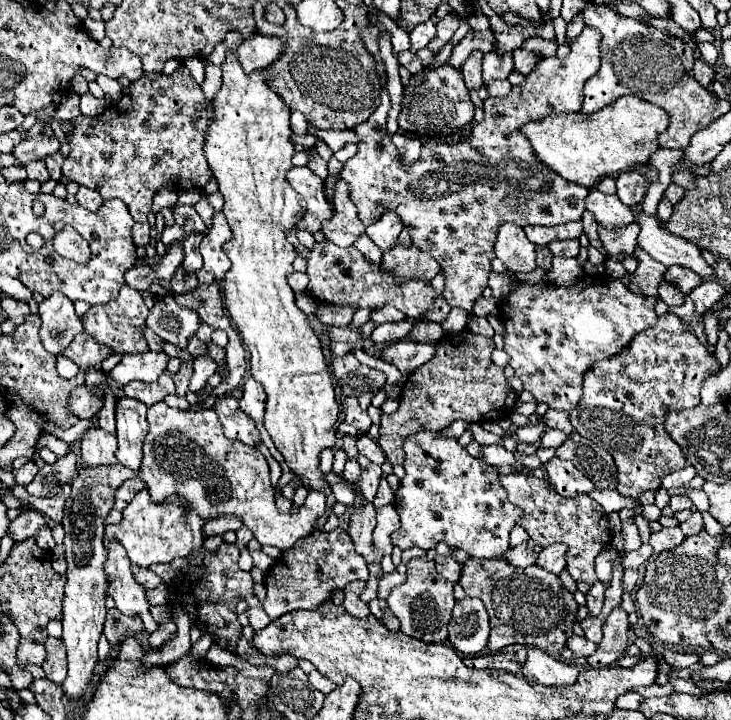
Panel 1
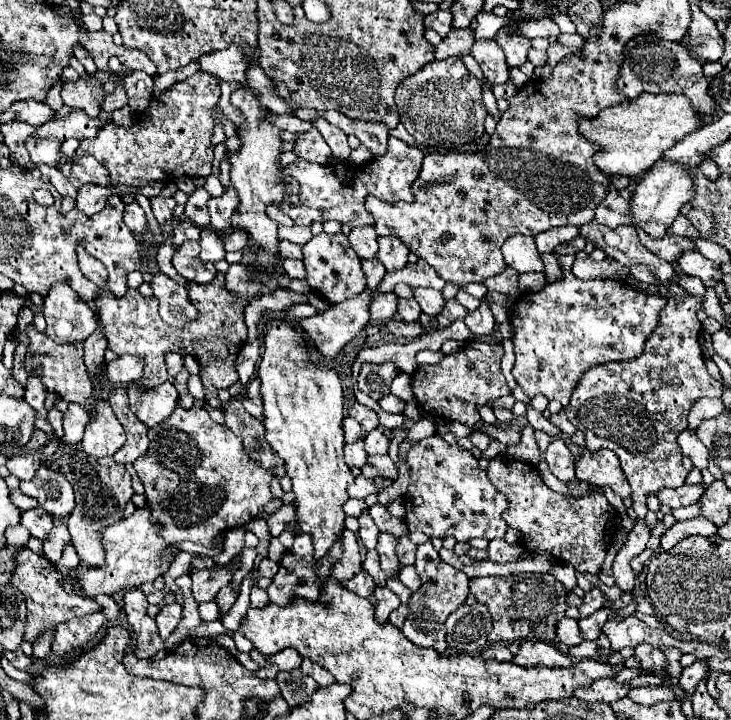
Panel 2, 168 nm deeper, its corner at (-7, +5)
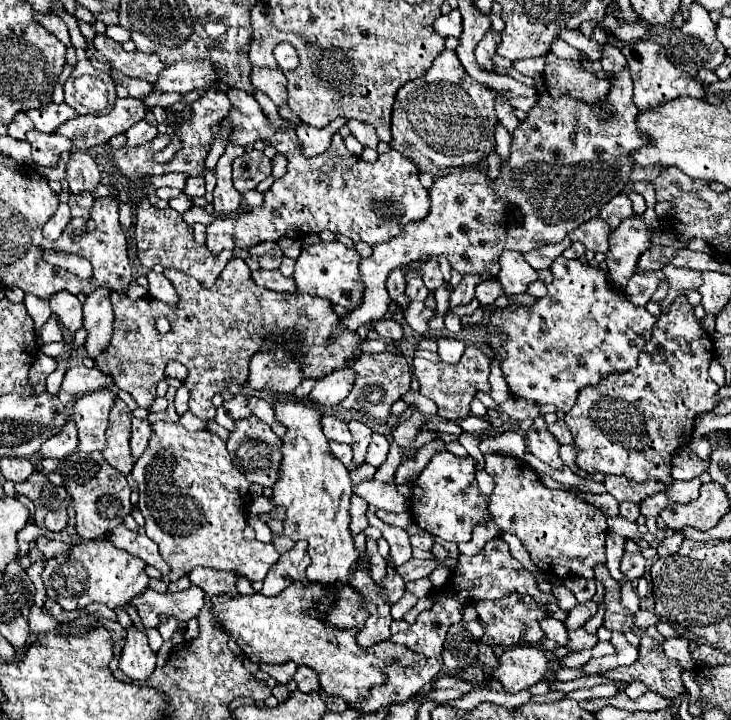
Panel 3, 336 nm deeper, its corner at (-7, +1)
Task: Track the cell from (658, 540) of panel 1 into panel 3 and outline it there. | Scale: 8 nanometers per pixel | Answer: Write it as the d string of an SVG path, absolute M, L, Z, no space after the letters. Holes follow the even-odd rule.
M675 532L675 534L671 534L671 536L667 536L659 546L657 546L657 552L659 552L659 556L669 556L669 554L675 554L677 550L679 550L679 546L681 546L681 542L683 542L685 538L683 538L683 532Z

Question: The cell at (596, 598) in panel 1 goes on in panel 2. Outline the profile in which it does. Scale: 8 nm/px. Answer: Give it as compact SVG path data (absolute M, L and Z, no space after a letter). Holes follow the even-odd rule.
M593 588L589 590L585 596L583 596L583 604L579 606L579 616L581 618L587 618L589 614L593 614L595 610L599 610L603 606L603 592L599 588Z

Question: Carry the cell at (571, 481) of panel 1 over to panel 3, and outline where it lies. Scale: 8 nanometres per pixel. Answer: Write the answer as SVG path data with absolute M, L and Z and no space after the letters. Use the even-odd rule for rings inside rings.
M543 416L535 418L535 424L527 430L525 436L527 436L527 448L531 454L535 454L539 460L549 464L551 468L563 468L565 466L561 460L561 454L559 454L561 444L549 434Z

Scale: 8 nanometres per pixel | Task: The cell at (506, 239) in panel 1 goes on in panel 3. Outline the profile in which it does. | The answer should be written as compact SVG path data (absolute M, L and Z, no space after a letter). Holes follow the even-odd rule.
M505 250L499 258L499 264L501 264L501 272L497 280L501 282L505 294L525 292L527 284L539 278L537 272L529 266L529 262L525 262L523 254L517 254L513 250Z

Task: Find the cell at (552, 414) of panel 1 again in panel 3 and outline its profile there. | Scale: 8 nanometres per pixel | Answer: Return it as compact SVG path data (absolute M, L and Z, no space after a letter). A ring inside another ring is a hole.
M557 420L553 426L549 426L549 432L551 432L561 444L571 444L571 442L573 442L571 430L567 428L567 424L565 424L563 420Z

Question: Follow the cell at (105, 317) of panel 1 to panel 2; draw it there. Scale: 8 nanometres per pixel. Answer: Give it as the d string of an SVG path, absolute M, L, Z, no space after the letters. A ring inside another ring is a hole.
M79 250L79 266L83 274L99 287L99 294L95 298L97 304L97 316L99 322L107 330L107 342L109 348L117 354L133 354L139 356L145 362L143 376L137 380L141 390L149 390L153 386L159 386L165 382L165 354L179 352L181 356L193 356L201 370L199 378L203 382L205 390L205 402L211 408L221 408L221 400L217 398L219 390L227 390L231 384L239 380L235 360L241 350L241 346L247 344L247 326L243 318L243 310L249 304L247 298L241 298L227 290L225 286L225 274L217 274L213 282L209 284L197 284L187 282L189 298L195 300L197 318L189 322L187 326L173 328L167 326L159 312L157 312L157 298L145 298L139 294L139 290L127 290L125 296L117 298L107 287L108 273L105 266L97 258L89 256L85 250Z

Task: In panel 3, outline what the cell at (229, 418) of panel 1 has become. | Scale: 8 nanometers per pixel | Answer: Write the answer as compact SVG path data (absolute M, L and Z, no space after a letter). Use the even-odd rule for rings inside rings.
M249 416L237 422L235 430L227 440L227 450L231 452L233 464L249 478L249 482L261 484L261 486L273 486L277 480L277 470L281 460L279 446L281 446L281 440L275 436L275 432L255 416Z

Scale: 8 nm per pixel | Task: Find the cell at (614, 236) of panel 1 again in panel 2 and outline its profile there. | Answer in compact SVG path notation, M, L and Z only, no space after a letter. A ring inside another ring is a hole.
M637 230L637 232L639 232L641 244L643 244L649 252L653 252L653 254L657 254L659 258L665 258L665 260L669 260L669 262L677 262L677 260L681 258L681 254L687 252L687 250L697 250L697 248L695 248L695 242L689 240L689 238L683 238L683 236L669 236L669 234L667 234L665 238L653 240L653 238L647 238L647 234L645 234L643 230Z

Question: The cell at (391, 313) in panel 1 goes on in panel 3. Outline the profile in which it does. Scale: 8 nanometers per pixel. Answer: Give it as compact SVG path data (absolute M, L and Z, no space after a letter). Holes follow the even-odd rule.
M409 302L407 310L403 312L405 322L415 330L415 334L423 334L427 330L427 320L433 316L433 310L429 310L423 302Z

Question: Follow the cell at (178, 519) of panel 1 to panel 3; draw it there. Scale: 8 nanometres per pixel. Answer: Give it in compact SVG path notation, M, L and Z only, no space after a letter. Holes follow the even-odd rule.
M109 538L99 540L83 540L81 544L71 546L69 554L59 554L51 558L41 574L43 584L47 588L47 596L57 600L65 610L79 610L93 602L107 604L109 608L125 606L137 594L147 590L145 562L117 546Z

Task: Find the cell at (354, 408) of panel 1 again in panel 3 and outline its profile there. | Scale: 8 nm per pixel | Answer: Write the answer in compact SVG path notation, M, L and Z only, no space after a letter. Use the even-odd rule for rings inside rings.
M351 420L351 422L349 422L349 430L351 430L351 434L353 434L353 444L351 444L351 446L353 446L353 452L355 452L353 464L349 466L349 470L353 470L355 466L359 466L359 464L365 462L365 452L367 452L367 446L369 446L369 442L371 442L373 430L371 430L367 424L359 422L359 420Z

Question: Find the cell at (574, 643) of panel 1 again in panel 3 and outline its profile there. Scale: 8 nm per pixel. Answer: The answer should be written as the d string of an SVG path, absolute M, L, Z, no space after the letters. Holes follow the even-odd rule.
M549 616L549 618L543 618L543 620L541 620L541 628L543 628L545 636L547 636L549 640L557 642L559 646L565 646L565 644L569 642L567 628L565 628L565 624L559 622L559 620L555 620L555 618L551 618L551 616Z

